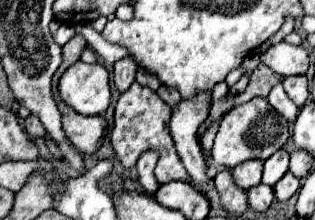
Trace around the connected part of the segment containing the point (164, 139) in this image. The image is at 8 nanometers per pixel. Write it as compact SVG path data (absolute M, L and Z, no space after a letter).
M132 83L132 87L128 91L124 91L116 103L116 113L114 113L114 129L112 129L112 147L114 153L118 157L118 161L122 163L122 167L130 169L136 165L136 161L140 159L140 155L144 151L156 151L160 155L158 163L156 163L156 181L164 183L164 181L186 181L190 183L190 175L186 173L184 165L180 163L180 157L174 149L174 141L170 137L170 123L172 117L172 109L168 107L168 103L164 103L154 91L150 91L148 87L142 87L138 83Z

